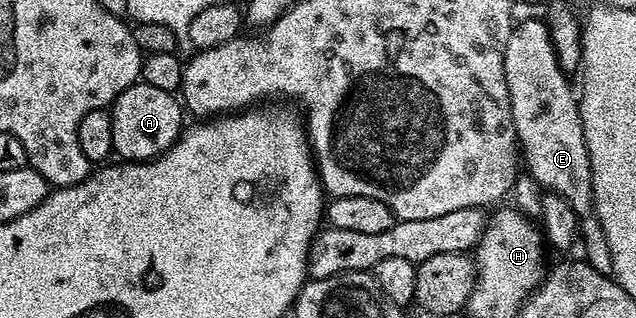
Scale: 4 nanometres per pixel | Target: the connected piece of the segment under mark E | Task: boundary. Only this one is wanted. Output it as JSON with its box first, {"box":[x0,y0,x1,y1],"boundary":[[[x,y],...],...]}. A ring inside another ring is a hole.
{"box":[504,17,612,275],"boundary":[[[539,17],[528,18],[525,22],[517,21],[513,25],[510,32],[510,40],[506,40],[506,56],[504,57],[504,71],[506,72],[506,88],[510,88],[510,112],[512,113],[512,119],[514,120],[514,128],[516,129],[516,141],[519,149],[522,151],[522,162],[526,165],[527,173],[532,175],[533,180],[543,188],[545,191],[562,196],[562,200],[566,200],[570,204],[570,208],[574,208],[578,222],[578,234],[582,239],[582,246],[584,242],[584,254],[583,257],[594,267],[598,272],[602,272],[606,275],[612,274],[612,257],[608,251],[608,245],[604,239],[604,233],[600,230],[600,223],[596,221],[596,211],[592,208],[592,173],[590,172],[590,156],[588,155],[588,149],[586,148],[586,140],[584,139],[584,133],[582,132],[582,120],[580,119],[580,103],[578,101],[577,91],[572,90],[572,86],[568,83],[570,80],[569,75],[564,72],[562,67],[559,66],[558,56],[555,54],[554,44],[551,42],[550,32],[548,26],[544,20]]]}

